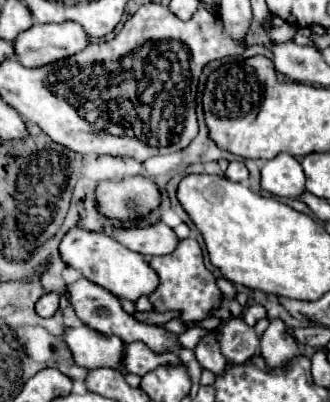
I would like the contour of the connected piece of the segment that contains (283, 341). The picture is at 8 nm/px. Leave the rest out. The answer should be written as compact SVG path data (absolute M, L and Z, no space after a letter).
M271 320L269 328L261 336L259 356L263 356L269 368L281 368L291 358L299 356L299 348L295 338L287 332L287 326L281 320Z

